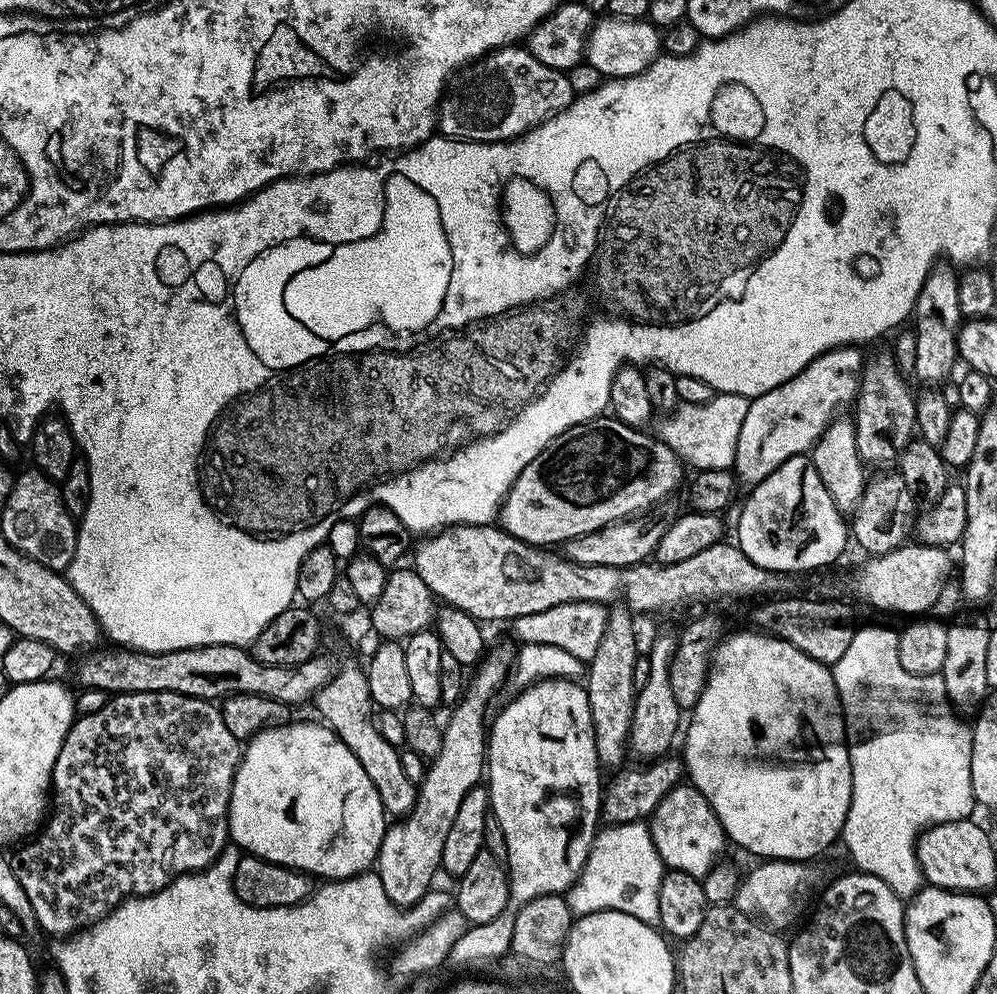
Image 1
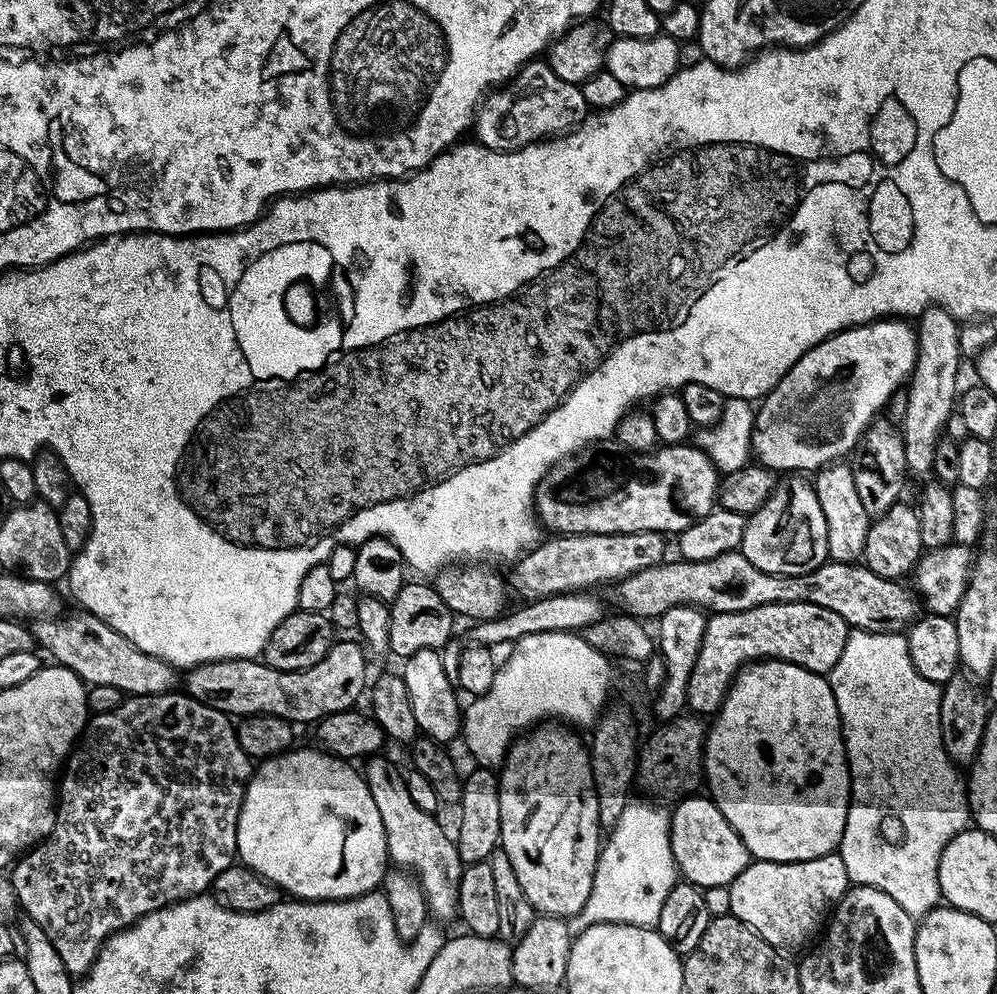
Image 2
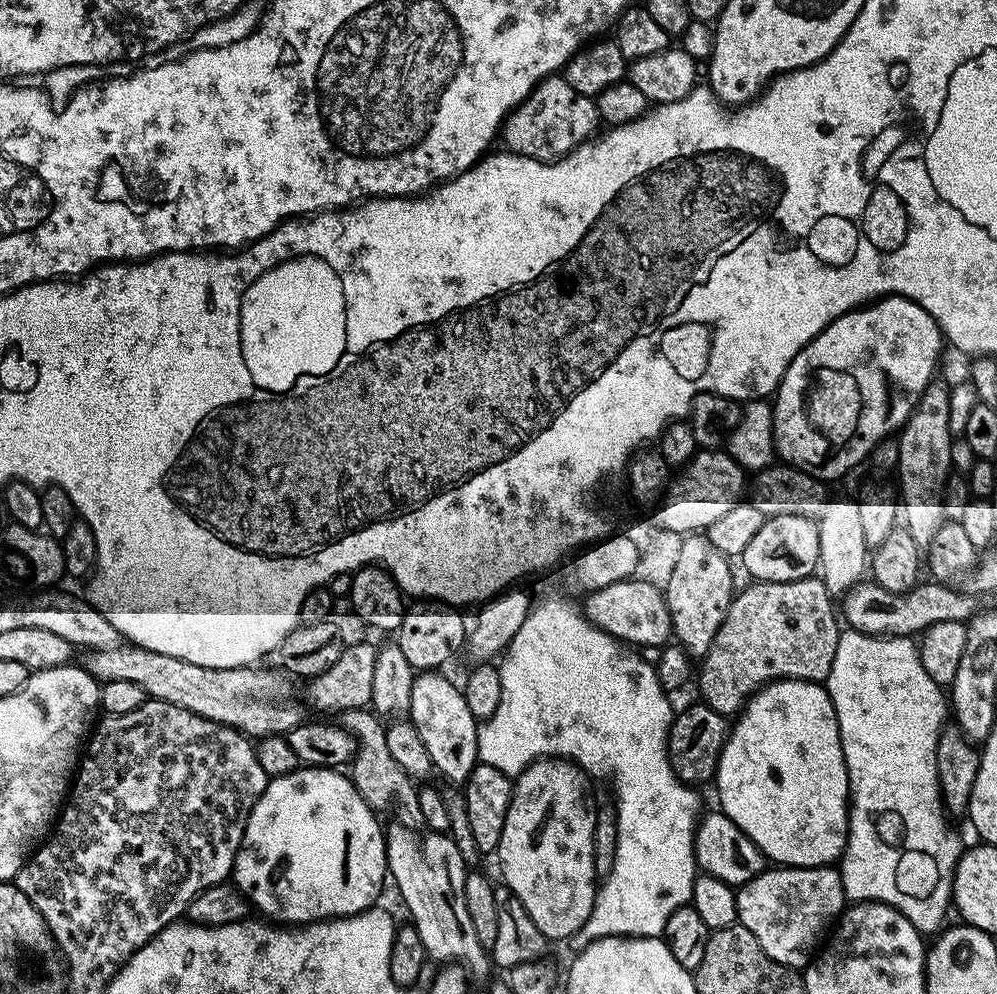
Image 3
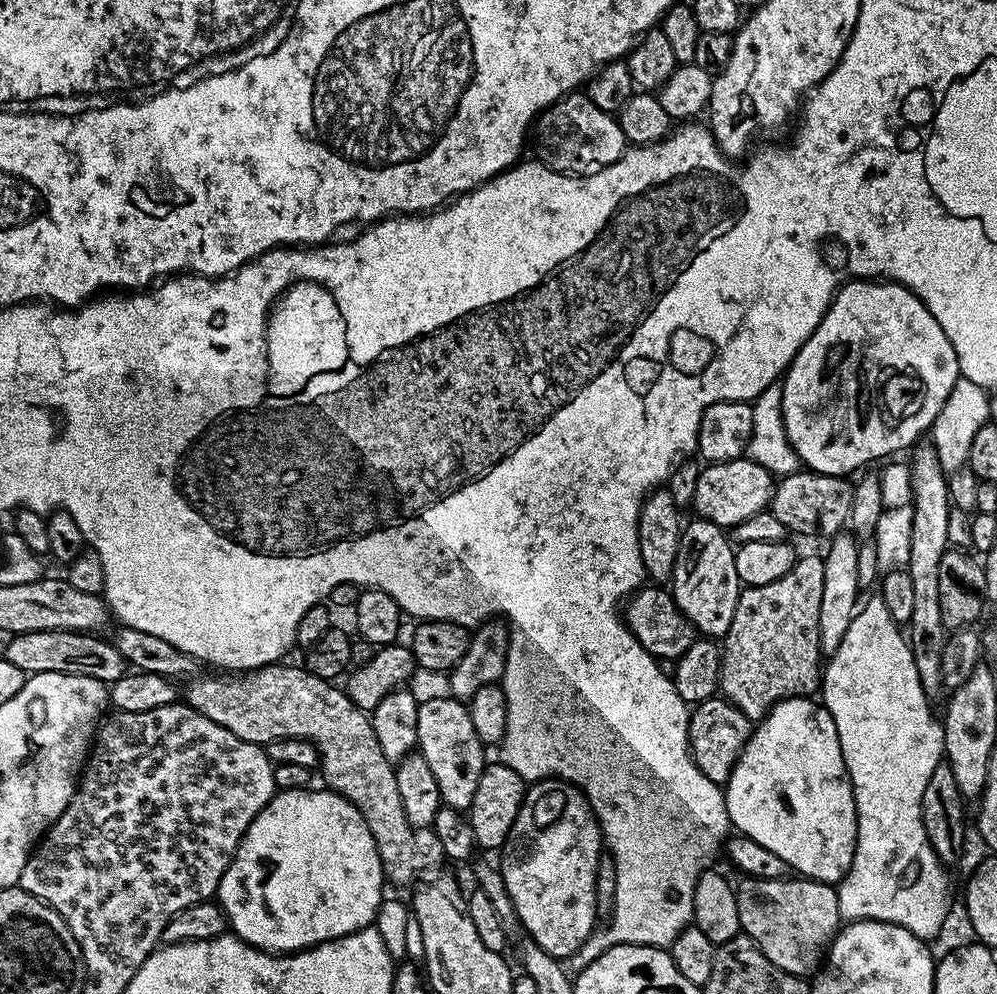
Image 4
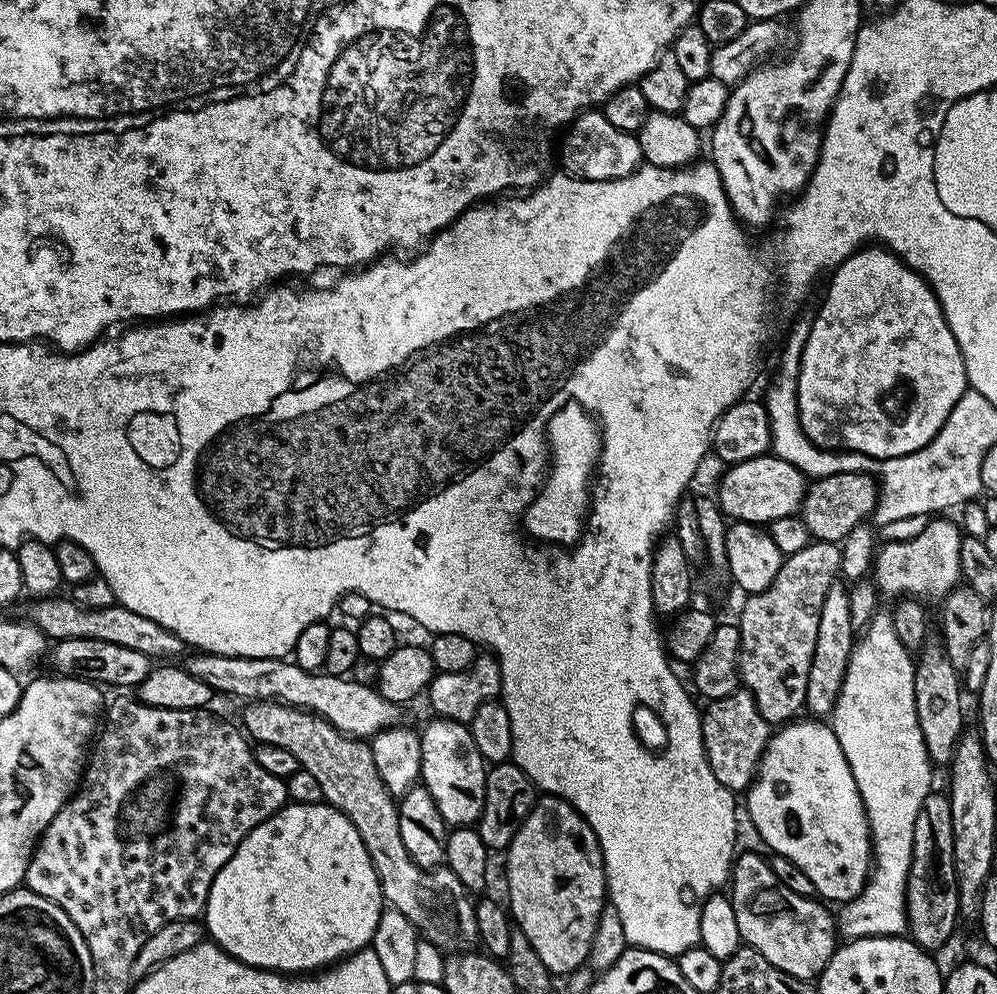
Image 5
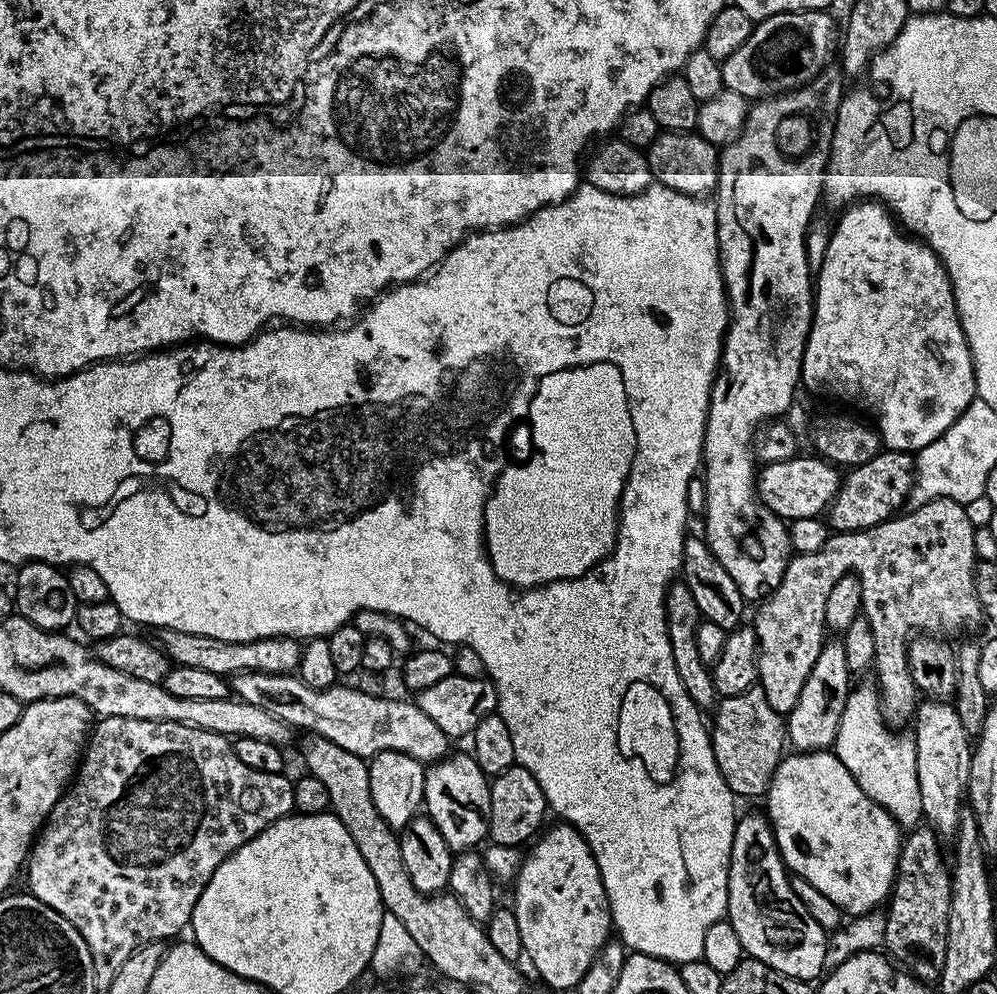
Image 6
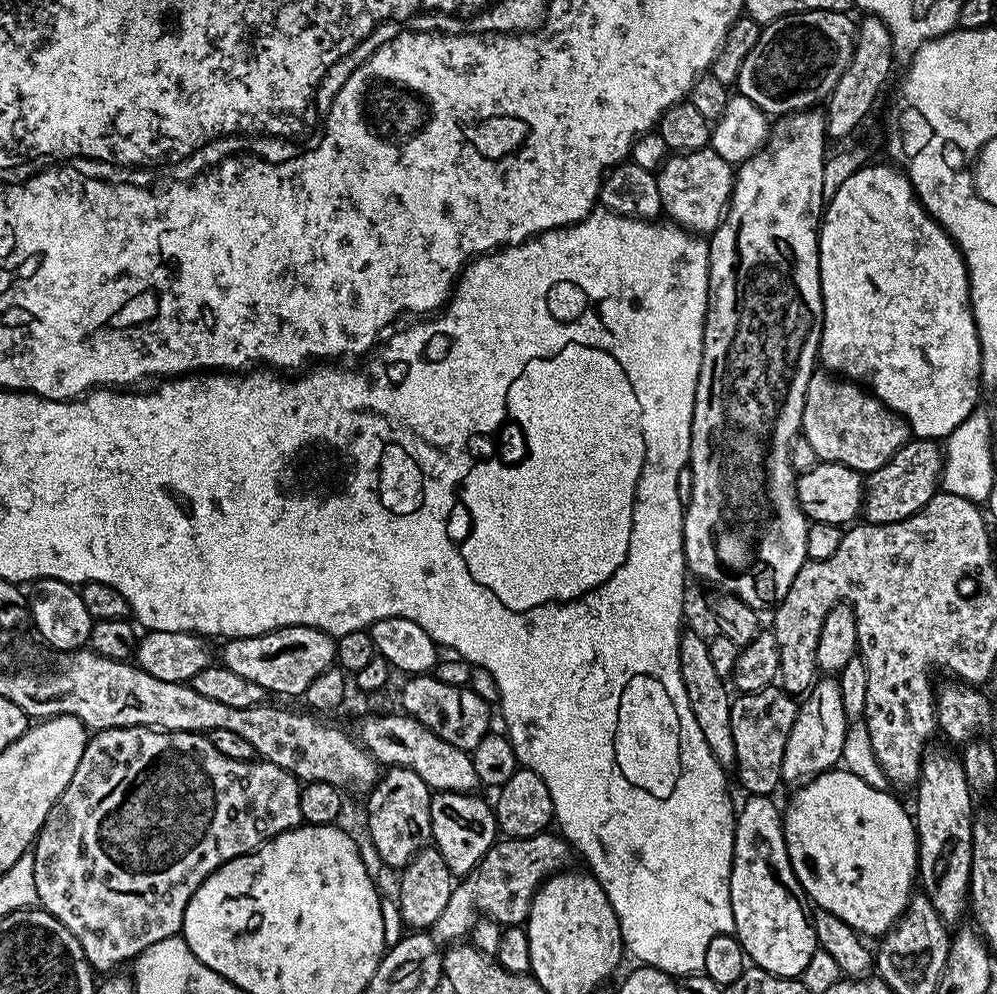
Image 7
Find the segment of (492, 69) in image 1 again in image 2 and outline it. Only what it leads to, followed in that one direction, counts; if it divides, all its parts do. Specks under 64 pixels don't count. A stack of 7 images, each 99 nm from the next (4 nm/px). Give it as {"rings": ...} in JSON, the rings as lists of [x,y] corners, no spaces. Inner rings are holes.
{"rings":[[[529,62],[512,77],[510,81],[512,92],[492,90],[487,93],[486,99],[481,103],[474,116],[475,139],[487,148],[499,152],[516,152],[528,144],[541,143],[545,138],[556,138],[561,134],[579,126],[589,115],[588,103],[582,98],[579,87],[570,82],[562,82],[558,74],[546,62]]]}

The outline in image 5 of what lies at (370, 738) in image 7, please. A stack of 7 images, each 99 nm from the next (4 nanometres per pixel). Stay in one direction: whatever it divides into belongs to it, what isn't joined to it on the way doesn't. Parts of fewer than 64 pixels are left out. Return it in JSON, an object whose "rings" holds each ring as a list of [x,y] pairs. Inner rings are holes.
{"rings":[[[202,651],[192,655],[196,656],[189,655],[183,661],[183,671],[198,678],[198,682],[206,682],[214,694],[237,696],[243,702],[269,700],[289,704],[292,708],[305,708],[353,738],[371,738],[383,728],[395,728],[401,723],[401,705],[382,698],[375,687],[343,676],[307,672],[292,658],[246,658]]]}

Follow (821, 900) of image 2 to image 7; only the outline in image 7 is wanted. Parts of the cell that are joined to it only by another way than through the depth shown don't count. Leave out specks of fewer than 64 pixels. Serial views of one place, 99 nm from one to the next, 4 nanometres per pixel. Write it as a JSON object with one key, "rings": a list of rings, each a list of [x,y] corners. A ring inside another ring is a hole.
{"rings":[[[753,796],[747,797],[748,801],[744,805],[739,805],[736,812],[736,833],[734,834],[734,850],[732,851],[732,873],[730,874],[730,906],[734,914],[735,937],[739,940],[740,945],[744,947],[744,955],[755,967],[766,970],[775,976],[790,976],[793,978],[803,977],[806,966],[810,966],[810,958],[814,958],[814,954],[818,951],[816,942],[816,931],[812,925],[812,916],[810,909],[810,901],[804,895],[804,888],[798,882],[798,878],[792,869],[792,863],[788,857],[786,850],[786,842],[784,841],[784,826],[782,823],[782,808],[781,805],[775,804],[775,799],[772,796]]]}

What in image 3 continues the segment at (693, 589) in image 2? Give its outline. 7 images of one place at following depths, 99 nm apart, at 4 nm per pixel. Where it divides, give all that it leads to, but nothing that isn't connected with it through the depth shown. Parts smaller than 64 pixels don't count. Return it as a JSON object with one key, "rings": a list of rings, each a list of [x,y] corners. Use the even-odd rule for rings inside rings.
{"rings":[[[926,580],[917,584],[910,591],[904,593],[904,595],[898,595],[890,594],[888,590],[883,590],[874,582],[861,582],[853,587],[851,591],[844,594],[840,602],[842,603],[842,606],[840,605],[840,612],[843,621],[845,618],[849,623],[847,625],[853,631],[865,633],[868,636],[907,636],[910,638],[923,633],[923,631],[933,625],[934,622],[971,621],[972,617],[981,611],[981,597],[974,592],[966,594],[958,591],[960,590],[951,585],[939,584],[933,580]]]}

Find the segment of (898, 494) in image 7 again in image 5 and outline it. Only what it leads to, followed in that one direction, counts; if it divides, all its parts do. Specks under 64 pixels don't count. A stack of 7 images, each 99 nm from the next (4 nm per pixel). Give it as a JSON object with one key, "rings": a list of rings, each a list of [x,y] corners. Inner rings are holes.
{"rings":[[[838,473],[813,479],[807,485],[802,505],[802,519],[813,540],[840,544],[859,524],[873,515],[878,497],[878,480],[866,473]]]}

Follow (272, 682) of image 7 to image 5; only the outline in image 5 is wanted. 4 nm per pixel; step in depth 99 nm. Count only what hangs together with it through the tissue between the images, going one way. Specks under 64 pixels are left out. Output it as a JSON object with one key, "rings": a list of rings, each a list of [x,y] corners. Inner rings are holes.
{"rings":[[[57,594],[36,598],[31,601],[32,605],[28,608],[27,623],[32,624],[40,633],[47,636],[49,641],[94,638],[98,642],[115,642],[118,646],[127,646],[129,650],[138,650],[149,658],[176,658],[172,656],[185,655],[186,645],[183,640],[177,638],[170,630],[163,628],[158,622],[142,614],[134,614],[134,610],[118,602],[102,610],[90,610],[77,604],[71,598],[63,600],[62,597],[63,595]]]}

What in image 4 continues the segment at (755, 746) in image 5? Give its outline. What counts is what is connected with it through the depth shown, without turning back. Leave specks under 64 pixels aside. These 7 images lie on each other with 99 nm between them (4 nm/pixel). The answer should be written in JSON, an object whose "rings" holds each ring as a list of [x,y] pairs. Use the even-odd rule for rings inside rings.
{"rings":[[[719,695],[711,696],[695,705],[688,718],[688,748],[698,770],[702,770],[702,774],[706,774],[710,782],[727,785],[746,742],[752,737],[753,727],[753,721],[748,720],[746,714],[742,714],[742,710],[738,710]]]}

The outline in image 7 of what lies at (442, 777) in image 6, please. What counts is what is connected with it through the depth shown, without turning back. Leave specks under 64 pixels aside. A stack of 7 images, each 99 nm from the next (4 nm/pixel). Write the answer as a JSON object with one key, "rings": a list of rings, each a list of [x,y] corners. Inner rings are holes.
{"rings":[[[436,792],[432,795],[430,816],[433,845],[442,854],[454,876],[465,876],[475,868],[486,850],[498,838],[496,816],[493,807],[475,793]]]}

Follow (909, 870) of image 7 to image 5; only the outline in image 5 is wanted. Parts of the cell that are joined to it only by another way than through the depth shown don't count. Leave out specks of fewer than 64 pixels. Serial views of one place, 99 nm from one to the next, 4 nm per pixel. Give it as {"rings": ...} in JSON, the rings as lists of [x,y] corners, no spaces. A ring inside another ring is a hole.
{"rings":[[[816,718],[797,719],[777,727],[769,735],[768,745],[756,767],[756,778],[748,787],[748,816],[764,844],[778,856],[790,858],[810,882],[814,882],[816,896],[828,900],[847,902],[864,889],[872,866],[872,835],[868,832],[868,816],[858,794],[850,762],[842,754],[842,746],[827,723]]]}

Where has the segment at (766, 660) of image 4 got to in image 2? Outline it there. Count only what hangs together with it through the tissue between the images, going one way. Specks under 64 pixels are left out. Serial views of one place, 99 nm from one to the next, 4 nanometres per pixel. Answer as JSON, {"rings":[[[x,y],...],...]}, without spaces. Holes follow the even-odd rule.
{"rings":[[[778,602],[754,606],[754,610],[711,613],[706,622],[706,632],[702,634],[702,648],[698,650],[698,662],[694,662],[690,682],[686,682],[687,711],[701,718],[715,717],[724,704],[726,694],[732,689],[732,681],[736,679],[737,672],[757,660],[785,660],[811,672],[830,673],[834,670],[834,666],[838,666],[842,650],[846,650],[849,631],[849,625],[838,614],[810,602]]]}

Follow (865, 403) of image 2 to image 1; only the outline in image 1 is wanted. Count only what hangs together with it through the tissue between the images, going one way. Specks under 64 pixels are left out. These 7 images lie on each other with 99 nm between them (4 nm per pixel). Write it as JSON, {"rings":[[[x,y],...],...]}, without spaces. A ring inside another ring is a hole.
{"rings":[[[856,346],[836,348],[810,362],[797,376],[782,382],[774,390],[749,399],[746,419],[738,436],[738,450],[732,463],[741,485],[761,484],[782,462],[811,453],[820,435],[837,419],[839,408],[855,401],[862,383],[866,363]]]}

